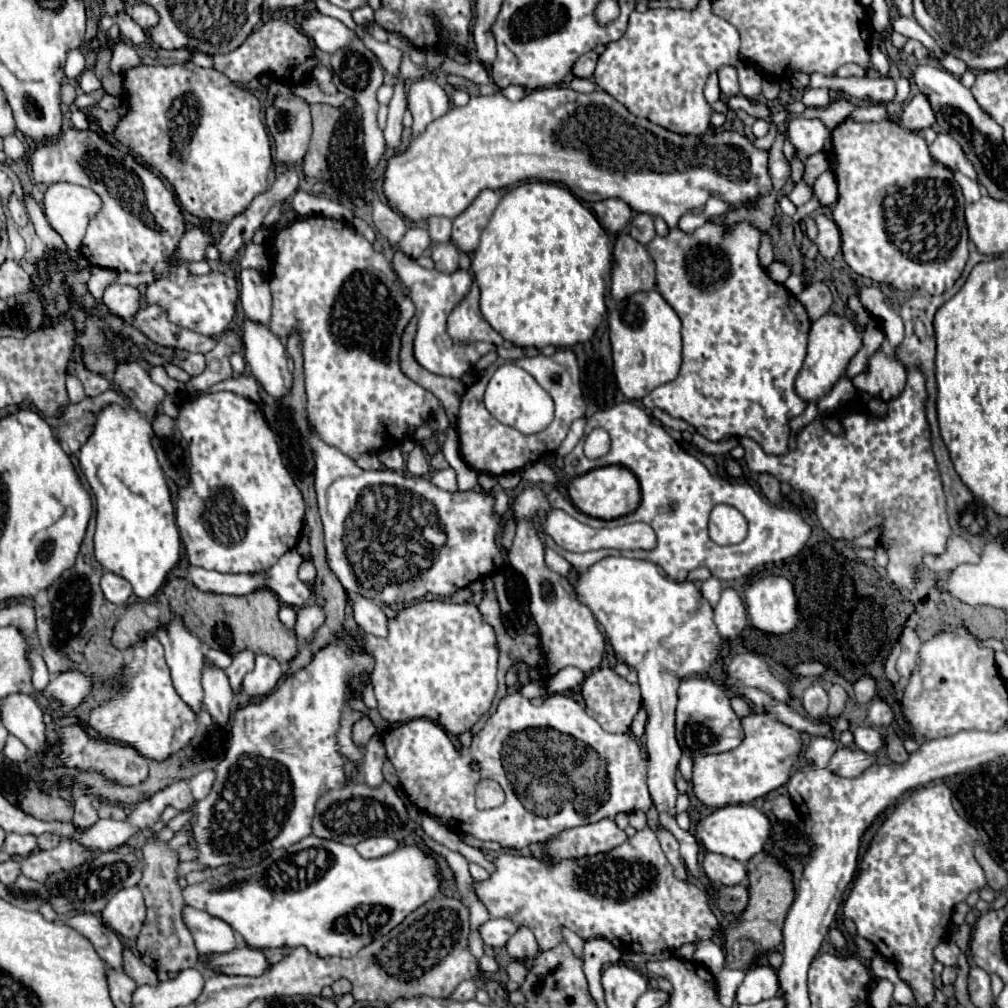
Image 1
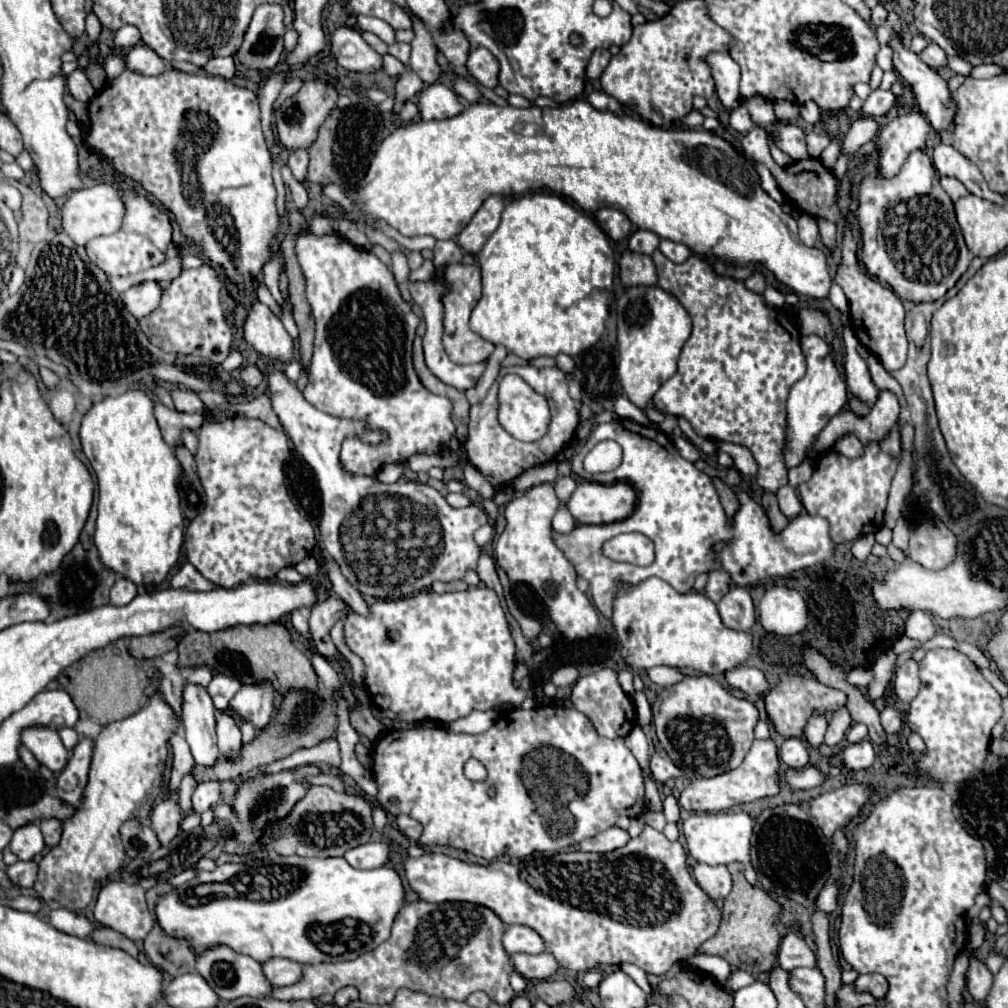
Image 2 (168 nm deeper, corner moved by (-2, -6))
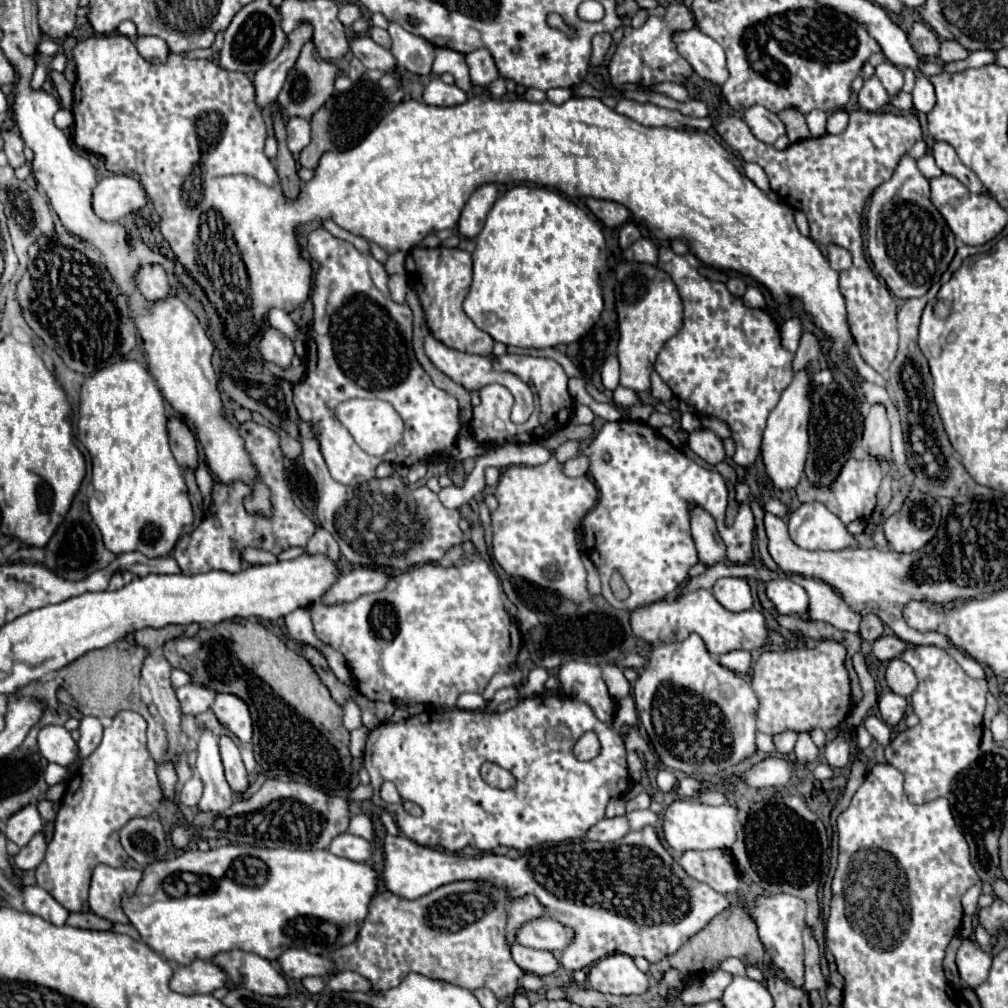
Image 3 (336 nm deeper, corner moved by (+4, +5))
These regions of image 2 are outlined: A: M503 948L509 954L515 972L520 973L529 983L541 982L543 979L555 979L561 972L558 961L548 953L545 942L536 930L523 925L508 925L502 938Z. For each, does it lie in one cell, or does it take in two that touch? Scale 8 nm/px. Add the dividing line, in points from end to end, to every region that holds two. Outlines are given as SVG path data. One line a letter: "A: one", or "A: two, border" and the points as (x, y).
A: two, border (547, 951), (539, 953), (519, 952), (509, 955)

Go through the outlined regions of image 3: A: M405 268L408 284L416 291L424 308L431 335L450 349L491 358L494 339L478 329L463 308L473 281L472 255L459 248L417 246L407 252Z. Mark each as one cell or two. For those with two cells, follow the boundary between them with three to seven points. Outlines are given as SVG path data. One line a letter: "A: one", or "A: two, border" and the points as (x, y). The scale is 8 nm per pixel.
A: one

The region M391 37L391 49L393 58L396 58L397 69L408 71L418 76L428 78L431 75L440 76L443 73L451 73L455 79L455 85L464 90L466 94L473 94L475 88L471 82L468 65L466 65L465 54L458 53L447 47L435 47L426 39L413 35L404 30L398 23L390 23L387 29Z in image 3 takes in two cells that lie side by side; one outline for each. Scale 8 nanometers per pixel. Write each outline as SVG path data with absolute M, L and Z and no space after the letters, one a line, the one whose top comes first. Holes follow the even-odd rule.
M390 23L387 31L391 37L389 51L396 58L397 69L424 78L430 77L435 46L404 30L398 23Z
M447 47L434 48L434 62L432 62L431 74L440 76L443 73L451 73L455 79L455 85L464 90L466 94L473 94L475 88L471 82L465 54L458 53Z

